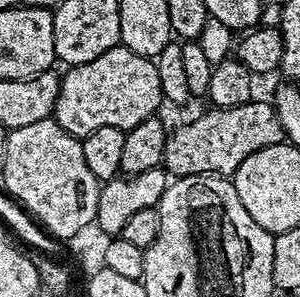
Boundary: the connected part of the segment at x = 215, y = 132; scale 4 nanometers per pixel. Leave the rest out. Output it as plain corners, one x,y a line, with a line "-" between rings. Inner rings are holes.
255,98
245,106
230,109
208,107
206,111
168,135
162,167
172,177
214,174
231,178
249,154
270,144
284,143
283,127
275,113
274,103
267,101
266,104

